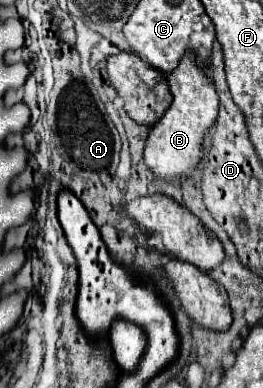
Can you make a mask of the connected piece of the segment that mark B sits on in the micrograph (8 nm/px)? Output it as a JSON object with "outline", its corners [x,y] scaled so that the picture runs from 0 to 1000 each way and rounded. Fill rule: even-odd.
{"outline":[[[711,131],[681,157],[681,168],[650,188],[635,188],[635,209],[643,209],[643,235],[658,245],[658,265],[620,291],[612,312],[574,327],[551,374],[551,415],[567,436],[589,441],[589,451],[605,451],[612,461],[688,466],[719,456],[741,441],[749,420],[764,415],[772,399],[764,363],[787,332],[825,307],[833,250],[817,240],[802,193],[757,173],[749,142],[734,131]]]}

